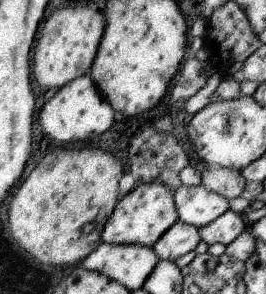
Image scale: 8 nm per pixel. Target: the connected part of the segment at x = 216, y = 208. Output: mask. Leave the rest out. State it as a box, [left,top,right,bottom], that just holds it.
[173,184,229,229]

